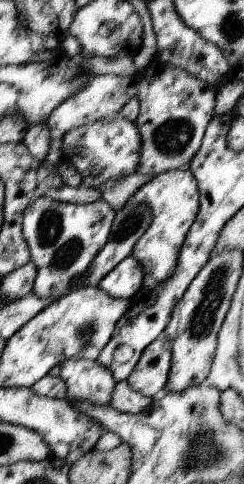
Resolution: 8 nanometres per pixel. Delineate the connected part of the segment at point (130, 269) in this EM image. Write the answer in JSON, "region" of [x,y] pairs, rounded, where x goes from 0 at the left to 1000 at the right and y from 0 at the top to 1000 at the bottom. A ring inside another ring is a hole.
{"region":[[[541,527],[512,531],[443,568],[402,585],[451,614],[508,616],[529,622],[561,614],[586,595],[590,556]]]}

